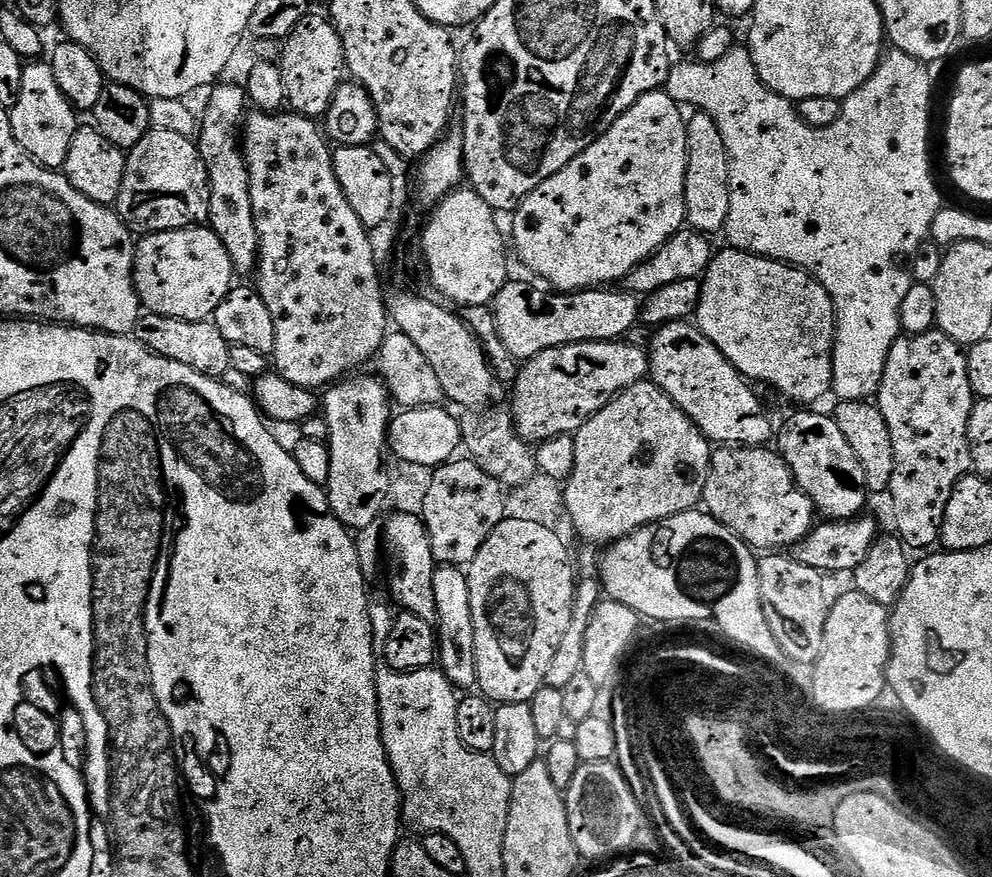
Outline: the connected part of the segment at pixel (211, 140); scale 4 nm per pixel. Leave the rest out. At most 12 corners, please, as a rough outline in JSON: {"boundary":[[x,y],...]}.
{"boundary":[[207,93],[198,147],[210,182],[207,227],[237,277],[257,271],[248,165],[232,127],[248,93]]}

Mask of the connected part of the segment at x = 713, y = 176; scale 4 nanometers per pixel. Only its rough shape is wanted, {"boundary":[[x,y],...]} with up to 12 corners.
{"boundary":[[714,118],[686,120],[687,227],[723,233],[726,142]]}

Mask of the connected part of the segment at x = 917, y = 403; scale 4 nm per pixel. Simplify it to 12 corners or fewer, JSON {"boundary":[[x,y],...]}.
{"boundary":[[901,335],[874,397],[894,442],[892,520],[940,544],[972,466],[965,349]]}

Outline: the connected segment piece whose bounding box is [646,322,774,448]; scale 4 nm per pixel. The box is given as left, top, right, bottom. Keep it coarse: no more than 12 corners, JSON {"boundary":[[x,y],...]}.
{"boundary":[[695,323],[662,324],[657,384],[716,446],[773,439],[757,389]]}

